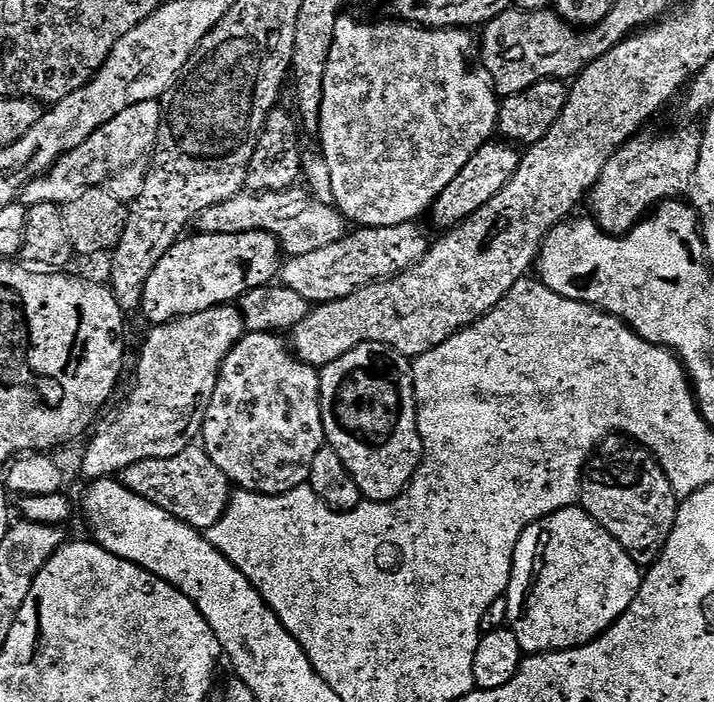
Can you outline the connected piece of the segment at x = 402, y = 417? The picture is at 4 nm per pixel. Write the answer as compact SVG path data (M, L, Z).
M363 344L338 358L338 362L330 362L324 368L319 369L320 373L320 409L322 410L322 426L324 427L324 438L327 447L338 450L338 458L350 470L354 482L358 482L358 490L365 501L384 504L388 500L395 500L403 494L407 488L412 475L418 470L420 459L424 457L424 443L418 430L416 421L416 395L412 385L412 366L409 357L403 356L401 352L395 352L393 348L388 348L384 344Z

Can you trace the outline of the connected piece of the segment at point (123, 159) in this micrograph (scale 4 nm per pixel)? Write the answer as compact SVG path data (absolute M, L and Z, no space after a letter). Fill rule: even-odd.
M147 100L130 110L122 110L118 118L106 122L82 146L70 150L43 174L28 181L18 195L19 203L58 204L72 200L88 188L107 188L118 199L131 202L142 190L158 138L161 113L160 100Z

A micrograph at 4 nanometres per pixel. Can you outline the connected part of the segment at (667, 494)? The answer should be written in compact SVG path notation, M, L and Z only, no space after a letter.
M616 434L609 435L598 451L588 457L580 477L578 504L590 514L590 518L597 520L616 539L618 546L622 546L622 550L626 550L626 554L630 554L630 558L634 558L636 564L641 566L650 566L660 557L676 525L678 511L676 491L670 486L670 478L666 478L655 456L647 448L633 446L627 439Z

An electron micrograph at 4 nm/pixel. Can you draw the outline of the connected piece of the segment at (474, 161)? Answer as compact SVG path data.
M496 143L483 144L476 155L470 158L470 162L462 166L458 178L454 178L454 182L450 182L450 186L446 186L446 190L442 190L440 196L433 201L430 215L432 214L434 227L440 228L439 230L451 230L461 224L470 214L482 210L482 206L486 206L486 202L490 202L490 198L494 198L494 194L498 194L498 190L506 186L514 170L518 170L521 153L511 143Z

